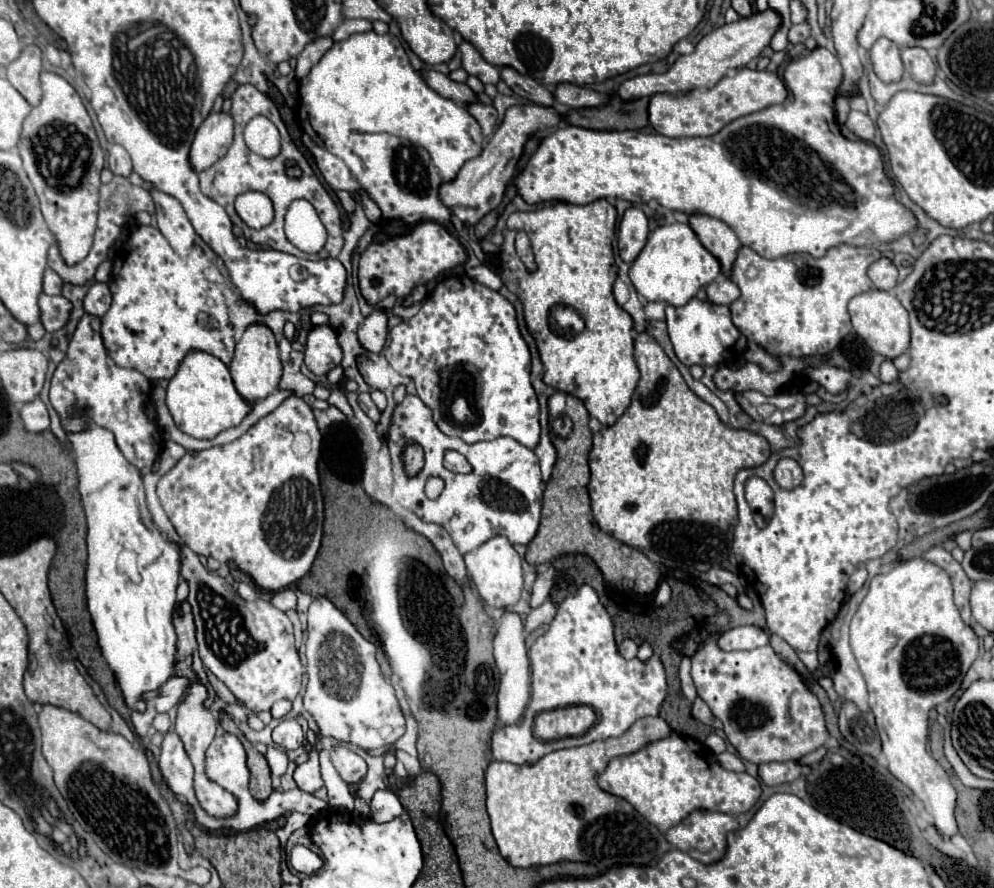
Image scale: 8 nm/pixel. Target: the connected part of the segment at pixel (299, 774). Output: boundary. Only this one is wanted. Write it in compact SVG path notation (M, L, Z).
M310 729L307 731L306 739L312 746L309 752L309 760L295 768L293 780L303 792L315 792L323 786L321 772L319 772L319 754L316 750L317 739L315 733Z

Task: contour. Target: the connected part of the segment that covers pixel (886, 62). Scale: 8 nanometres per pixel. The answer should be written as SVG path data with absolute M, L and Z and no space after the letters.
M879 38L873 44L873 48L871 48L871 62L873 62L875 74L883 82L897 82L897 80L901 80L901 76L903 76L903 62L901 62L899 48L891 40Z

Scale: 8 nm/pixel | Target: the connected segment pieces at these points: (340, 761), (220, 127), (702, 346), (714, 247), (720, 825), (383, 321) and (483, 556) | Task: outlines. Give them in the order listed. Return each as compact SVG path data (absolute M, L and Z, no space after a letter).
M335 744L331 748L331 762L333 766L337 768L337 772L341 774L341 778L347 782L347 784L357 784L365 778L365 772L367 772L367 764L365 760L353 752L349 746L345 744Z
M209 114L197 128L189 150L189 162L195 172L207 170L217 162L233 142L233 118L229 114Z
M697 298L689 300L689 304L675 308L667 306L667 328L669 328L669 338L673 342L677 358L685 366L713 366L723 362L725 352L737 344L741 338L741 332L733 326L731 322L731 312L727 306L719 306L713 302L701 302Z
M703 214L689 216L689 226L697 234L699 242L719 260L723 274L729 278L733 262L737 260L737 252L741 248L741 242L735 232L725 222Z
M697 810L681 824L667 830L665 838L671 848L677 848L703 864L713 864L721 860L727 850L727 834L737 828L739 824L731 814Z
M373 310L359 326L359 342L369 352L381 352L387 340L387 314Z
M495 536L491 540L487 540L485 544L481 544L477 550L465 554L465 566L471 576L471 582L477 586L477 592L487 606L509 608L519 602L521 590L523 590L521 558L505 536Z

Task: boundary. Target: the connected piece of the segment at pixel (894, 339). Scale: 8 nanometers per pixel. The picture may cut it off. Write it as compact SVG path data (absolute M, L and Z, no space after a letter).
M869 290L865 294L859 294L849 302L849 314L851 314L855 332L867 342L867 346L871 350L879 352L887 360L893 360L907 352L907 348L909 348L909 316L893 292Z

